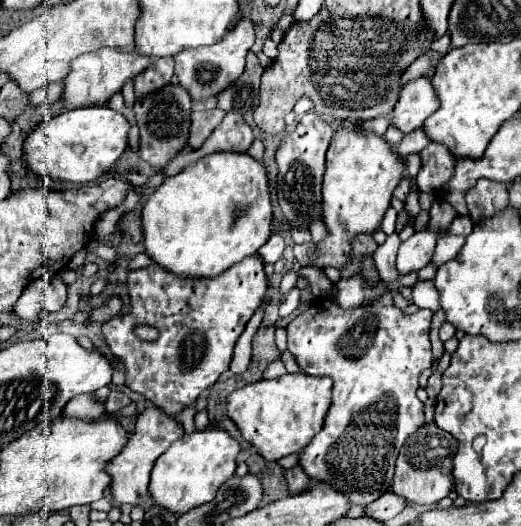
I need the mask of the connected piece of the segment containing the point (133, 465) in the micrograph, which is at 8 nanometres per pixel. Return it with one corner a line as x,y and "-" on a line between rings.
148,405
144,413
136,419
136,431
130,435
126,449
120,451
108,465
106,473
110,475
110,491
112,491
112,503
114,507
122,505
140,505
148,497
148,483
150,483
150,471
154,467
154,461
170,447
172,441
180,439
182,427
176,423
174,417
168,417
158,407

